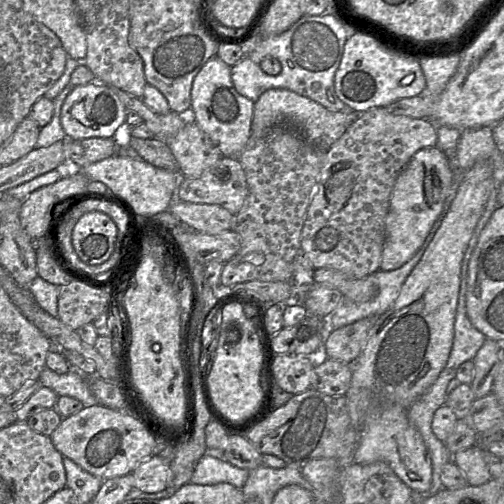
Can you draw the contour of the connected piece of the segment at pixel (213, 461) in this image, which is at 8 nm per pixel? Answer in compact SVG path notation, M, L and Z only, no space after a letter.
M204 455L197 463L190 483L196 485L229 483L242 489L248 480L249 472L227 461Z

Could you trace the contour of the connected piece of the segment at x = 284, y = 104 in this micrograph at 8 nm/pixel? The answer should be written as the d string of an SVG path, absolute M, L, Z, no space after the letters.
M272 88L262 93L254 102L252 132L284 126L296 131L318 151L327 151L357 119L358 114L361 113L353 110L331 111L314 100L289 89Z

